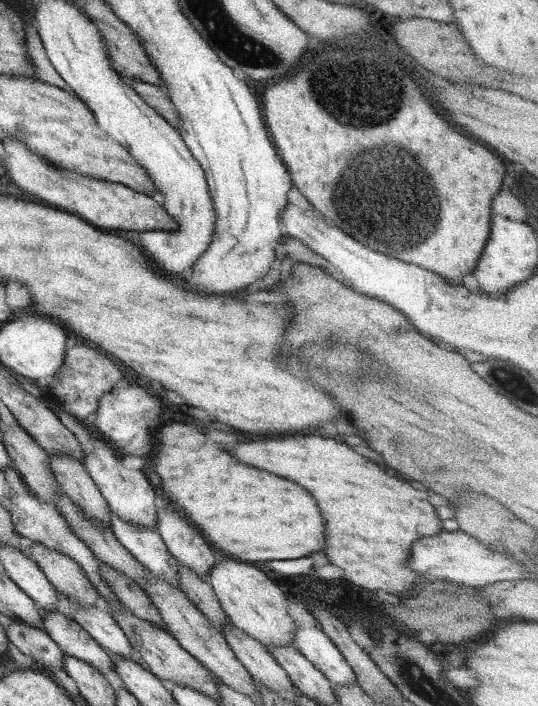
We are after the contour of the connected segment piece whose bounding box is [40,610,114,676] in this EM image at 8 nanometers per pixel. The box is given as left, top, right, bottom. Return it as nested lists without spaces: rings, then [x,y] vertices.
[[[40,610],[43,629],[59,646],[63,653],[76,657],[100,670],[102,675],[114,668],[113,660],[102,646],[76,621],[68,619],[58,611]]]

